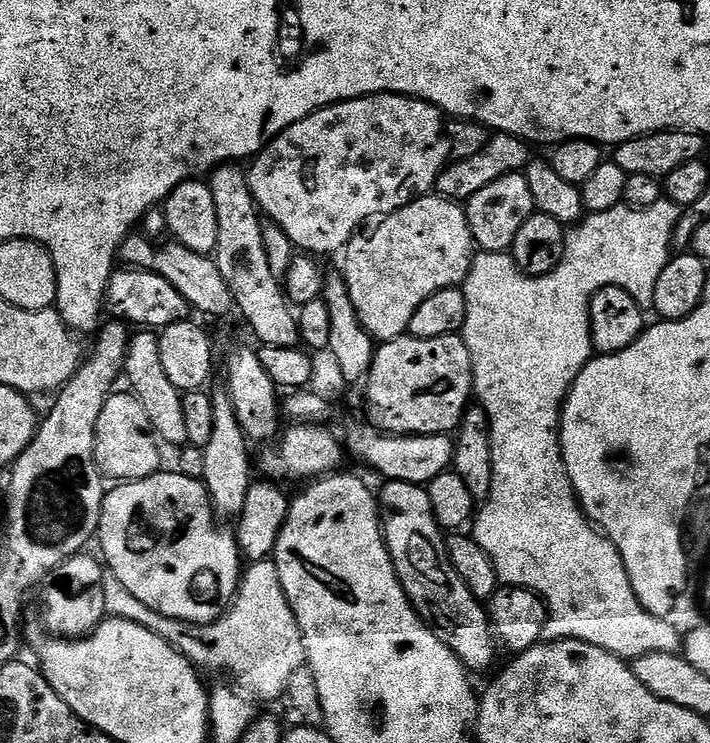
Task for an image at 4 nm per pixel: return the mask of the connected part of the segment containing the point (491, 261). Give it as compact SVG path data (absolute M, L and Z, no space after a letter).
M661 198L658 202L654 202L654 206L629 208L627 204L623 203L617 208L585 215L579 224L567 229L564 237L562 262L558 262L558 266L545 276L528 276L525 272L521 272L508 252L477 251L472 257L472 265L462 285L462 291L466 298L466 322L462 335L472 355L474 396L479 407L483 408L485 414L488 415L488 433L492 443L492 461L494 462L494 478L490 486L490 494L488 499L483 501L481 508L484 509L481 512L479 509L475 513L470 535L473 540L478 542L478 546L482 546L482 550L486 550L490 562L494 562L496 579L501 585L528 588L543 600L544 605L548 608L548 621L544 624L543 639L545 641L581 640L587 644L598 646L615 656L623 656L629 662L637 660L639 656L655 652L679 653L682 648L682 632L679 632L671 624L673 622L671 619L650 614L641 606L639 598L634 594L630 574L622 562L622 554L614 547L611 540L603 532L597 530L592 521L585 516L584 509L580 507L580 501L576 498L576 491L572 488L568 471L564 465L564 452L560 448L560 413L573 382L578 378L578 374L582 374L582 370L594 356L592 335L590 334L590 314L588 313L589 300L599 288L618 286L622 290L626 290L626 294L630 294L634 298L634 302L638 302L641 308L651 309L654 302L654 286L658 282L662 270L666 270L668 261L674 252L672 235L674 234L674 226L678 226L681 211L681 208L674 202L670 202L667 198Z

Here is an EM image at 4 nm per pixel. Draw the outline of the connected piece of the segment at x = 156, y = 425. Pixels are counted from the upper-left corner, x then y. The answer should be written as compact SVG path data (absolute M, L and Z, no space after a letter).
M140 330L137 333L137 336L135 333L128 341L128 353L123 371L126 380L128 376L129 386L127 385L127 387L130 389L131 395L136 396L138 402L142 402L153 433L165 445L167 445L166 443L178 444L177 446L187 445L186 421L182 411L184 398L174 386L174 382L170 382L166 369L162 366L162 353L158 350L160 337L152 330Z

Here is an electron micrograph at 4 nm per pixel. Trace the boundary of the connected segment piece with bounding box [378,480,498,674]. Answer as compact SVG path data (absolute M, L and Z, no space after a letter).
M389 480L383 486L378 503L384 541L412 608L469 673L486 671L496 660L498 644L485 605L458 578L458 570L448 561L446 536L434 518L427 487L397 480Z

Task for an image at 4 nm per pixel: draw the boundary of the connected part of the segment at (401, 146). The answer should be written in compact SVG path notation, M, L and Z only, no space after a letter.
M383 92L373 96L363 96L357 100L344 100L341 104L332 104L329 108L319 108L316 112L311 112L306 118L294 122L285 132L279 132L272 139L272 142L265 146L251 161L252 168L247 169L248 185L256 200L256 207L273 225L280 227L285 232L290 242L301 253L315 254L317 257L324 258L327 252L339 253L343 250L361 226L375 221L377 218L388 216L392 212L397 212L399 208L406 206L411 200L416 200L419 196L427 196L435 189L436 180L440 176L441 170L450 160L447 147L442 146L445 136L446 117L444 113L433 104L427 104L424 100L419 100L413 96L399 96L393 92Z

